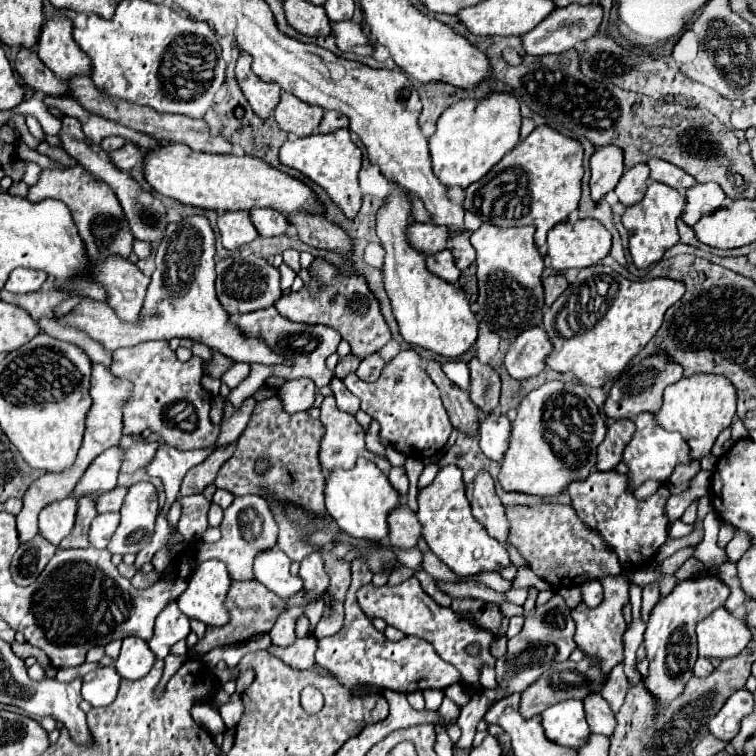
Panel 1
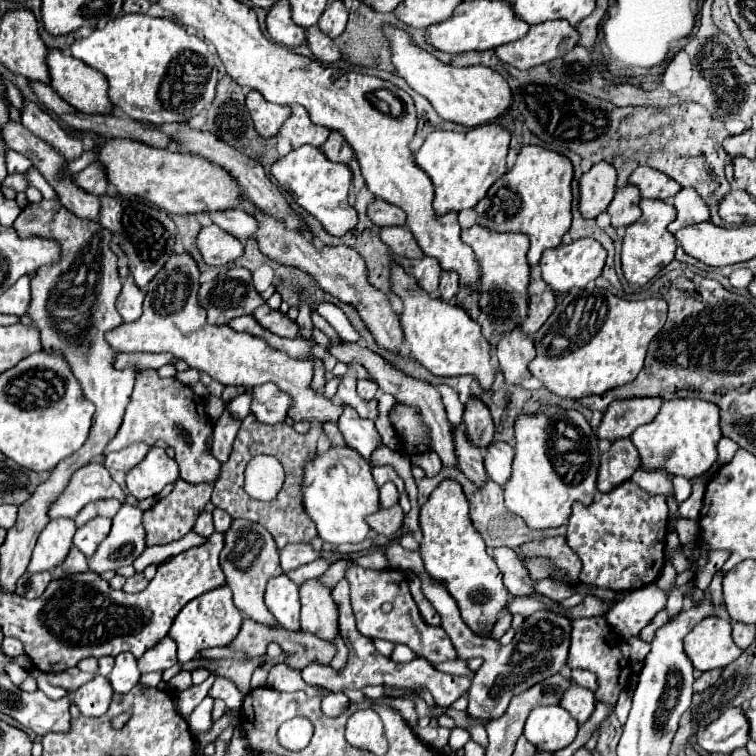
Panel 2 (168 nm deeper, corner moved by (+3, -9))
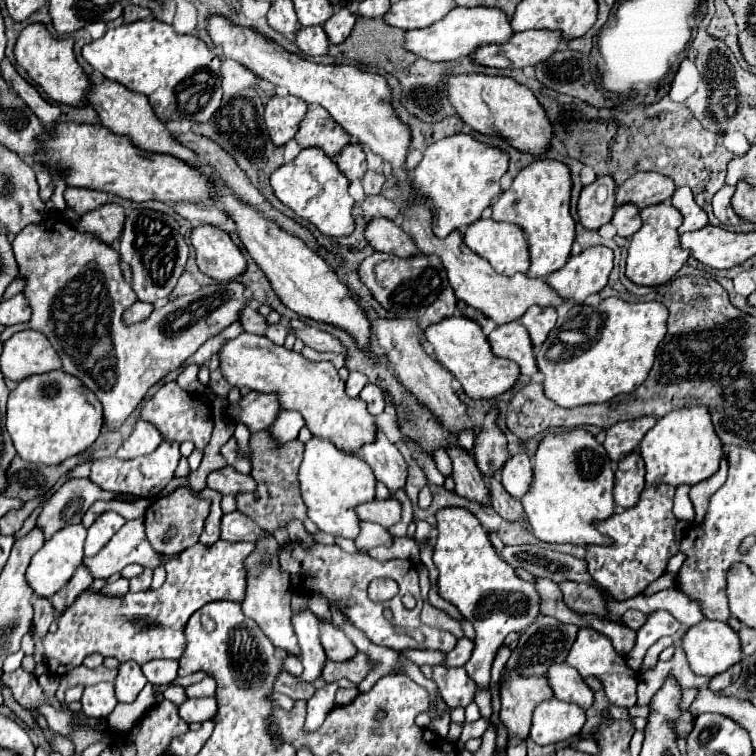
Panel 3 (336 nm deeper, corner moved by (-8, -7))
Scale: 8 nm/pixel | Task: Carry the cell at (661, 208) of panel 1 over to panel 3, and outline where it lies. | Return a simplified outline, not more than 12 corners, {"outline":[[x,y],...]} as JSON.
{"outline":[[673,205],[645,207],[625,275],[663,285],[689,259]]}

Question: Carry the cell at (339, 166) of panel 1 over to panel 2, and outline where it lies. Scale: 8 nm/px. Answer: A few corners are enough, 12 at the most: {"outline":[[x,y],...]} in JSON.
{"outline":[[302,145],[272,165],[328,233],[358,223],[352,169]]}

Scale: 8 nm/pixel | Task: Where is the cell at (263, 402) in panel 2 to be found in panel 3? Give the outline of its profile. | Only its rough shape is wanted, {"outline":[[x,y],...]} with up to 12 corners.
{"outline":[[251,391],[225,415],[251,433],[267,429],[279,409],[275,393]]}

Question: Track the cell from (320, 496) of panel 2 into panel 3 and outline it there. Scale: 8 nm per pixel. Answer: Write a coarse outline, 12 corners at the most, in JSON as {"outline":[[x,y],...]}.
{"outline":[[311,437],[299,467],[307,517],[355,539],[355,507],[375,499],[357,455]]}

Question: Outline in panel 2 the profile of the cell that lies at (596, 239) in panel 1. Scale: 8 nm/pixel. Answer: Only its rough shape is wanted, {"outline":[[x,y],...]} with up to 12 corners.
{"outline":[[596,239],[562,243],[540,259],[552,291],[584,289],[602,273]]}

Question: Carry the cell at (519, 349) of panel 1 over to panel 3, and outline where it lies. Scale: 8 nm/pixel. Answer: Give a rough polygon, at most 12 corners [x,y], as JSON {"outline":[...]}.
{"outline":[[521,323],[493,329],[495,357],[519,365],[521,375],[537,373],[531,339]]}

